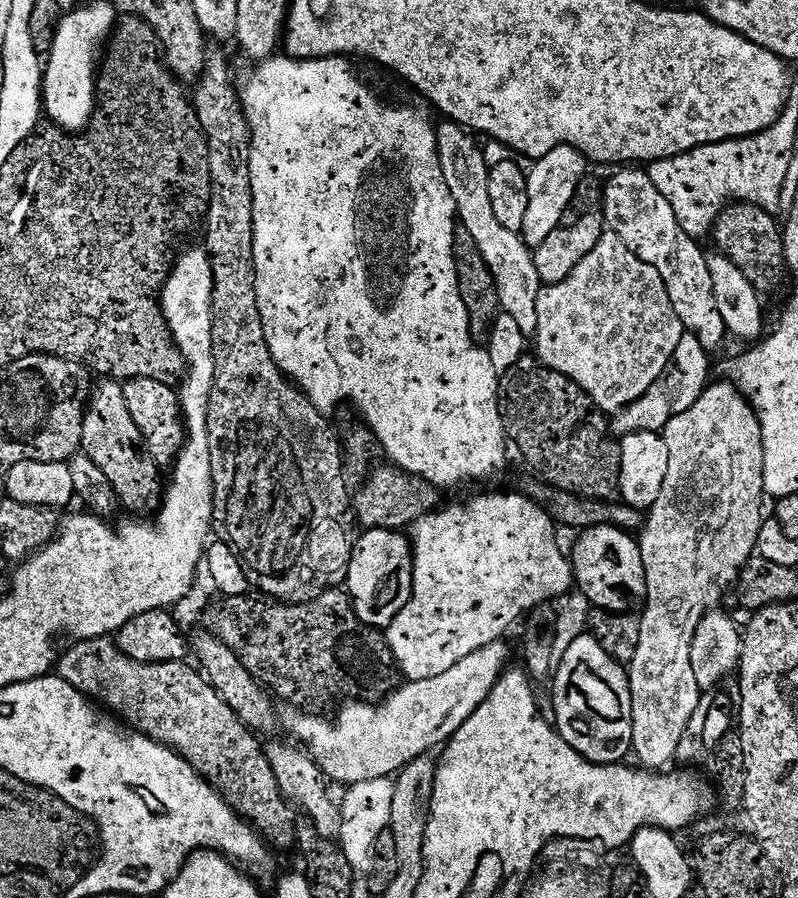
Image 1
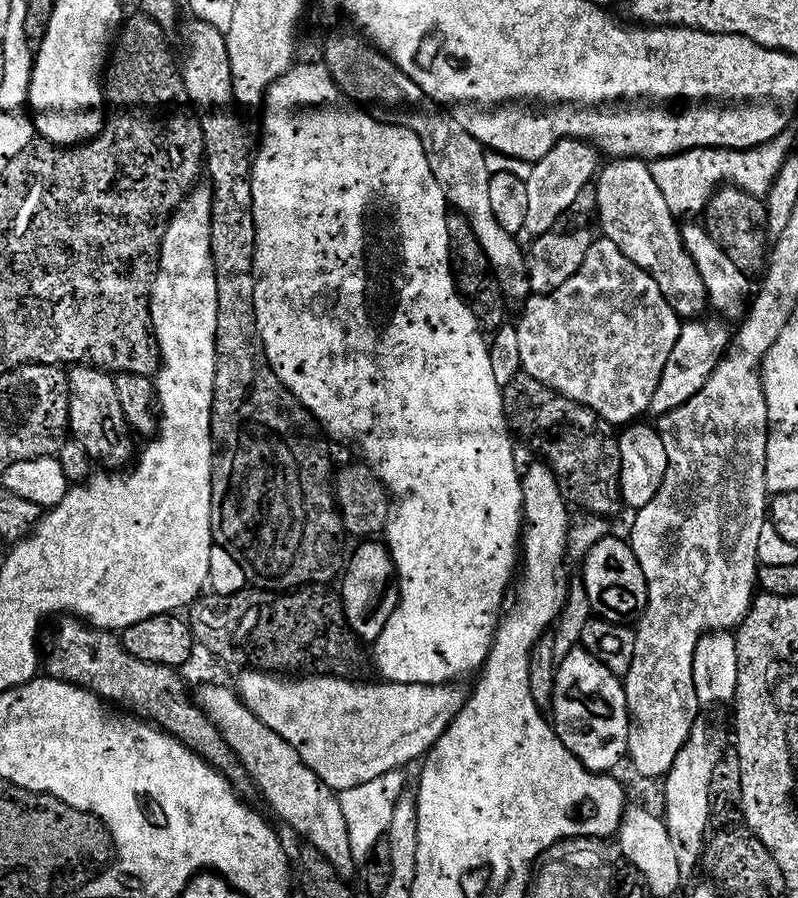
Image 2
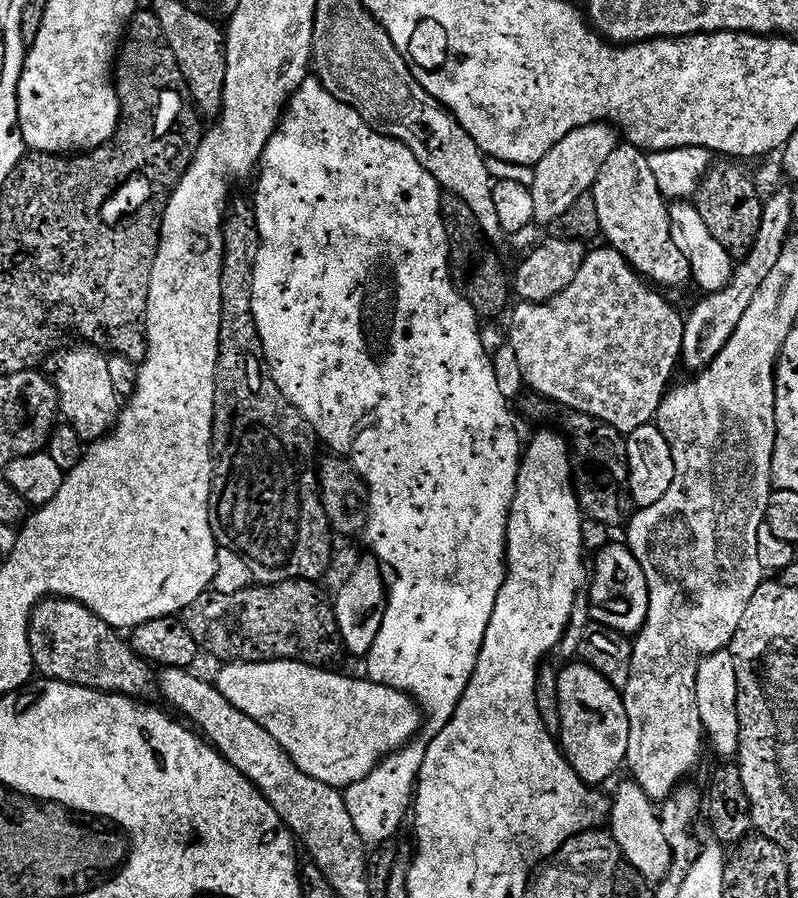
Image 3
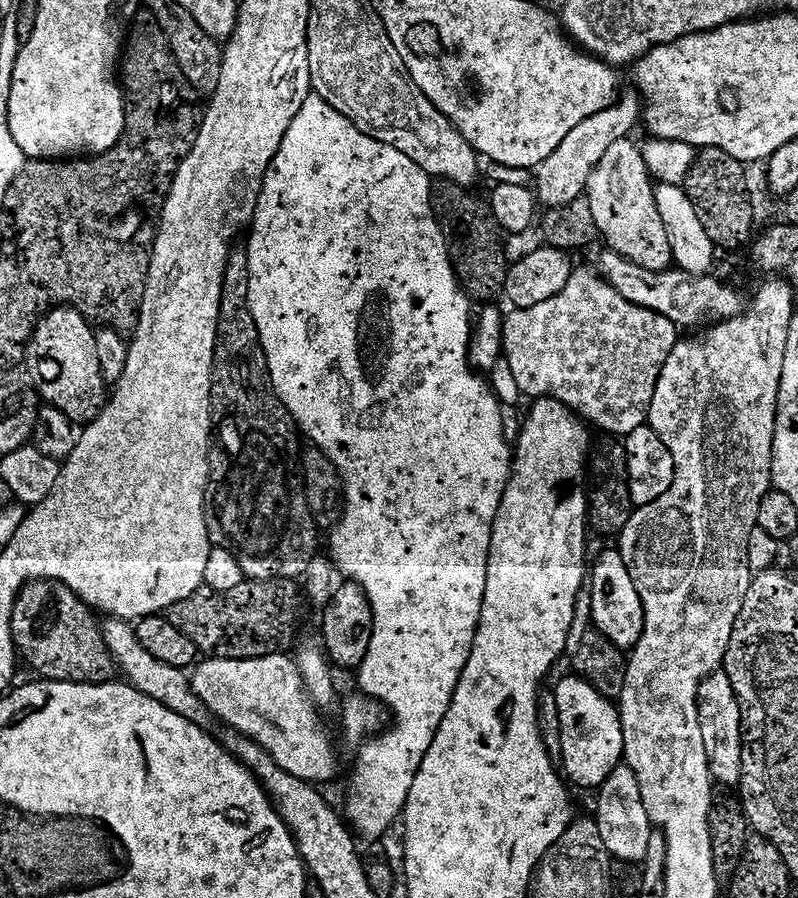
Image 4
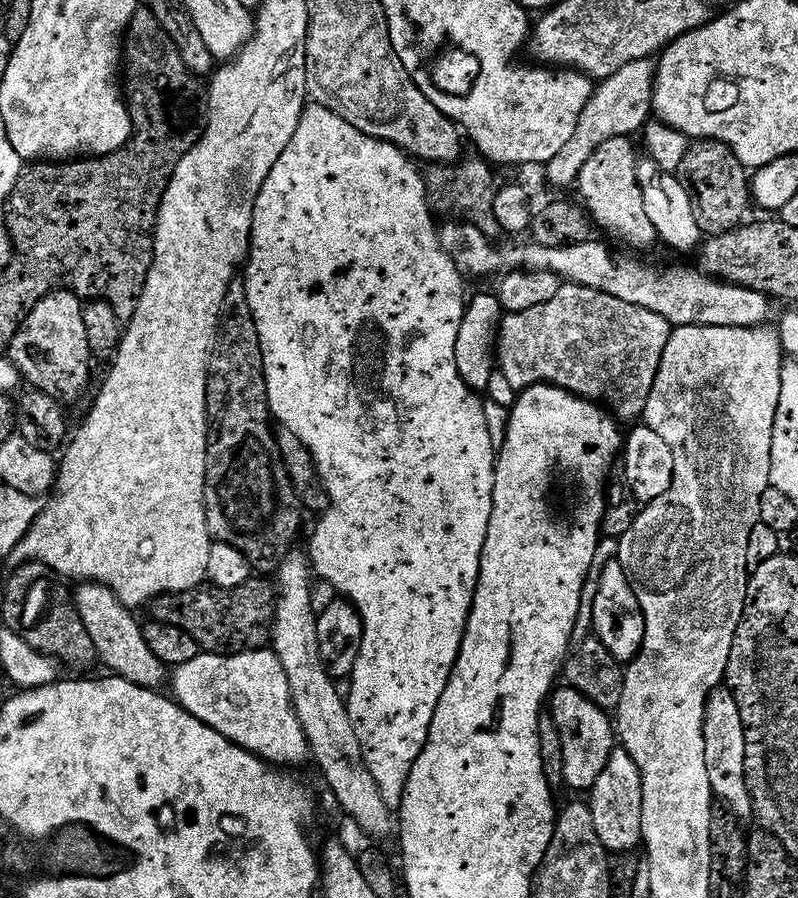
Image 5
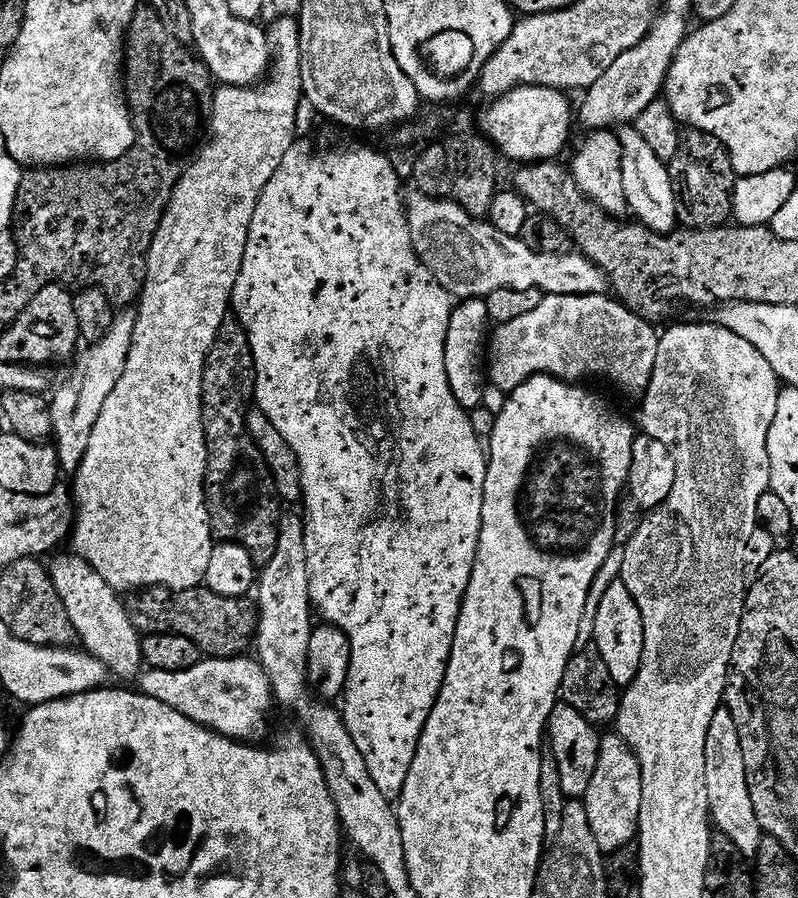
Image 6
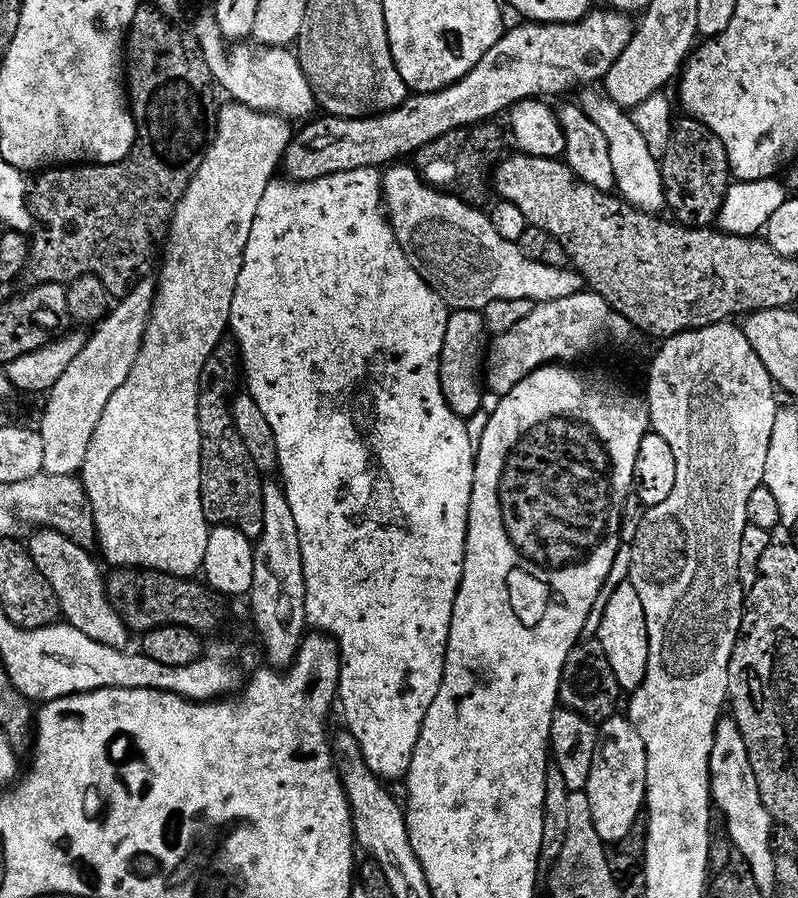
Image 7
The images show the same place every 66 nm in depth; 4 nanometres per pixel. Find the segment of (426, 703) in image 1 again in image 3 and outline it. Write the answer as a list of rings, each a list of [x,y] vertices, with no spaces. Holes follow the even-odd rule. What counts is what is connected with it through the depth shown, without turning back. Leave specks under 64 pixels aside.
[[[267,660],[257,664],[228,662],[214,677],[216,689],[234,706],[252,718],[286,750],[298,770],[326,782],[337,790],[349,788],[354,782],[369,776],[376,765],[392,752],[412,743],[422,728],[422,713],[415,700],[405,692],[390,686],[374,684],[367,678],[355,680],[352,676],[339,676],[327,667],[304,664],[300,660]]]

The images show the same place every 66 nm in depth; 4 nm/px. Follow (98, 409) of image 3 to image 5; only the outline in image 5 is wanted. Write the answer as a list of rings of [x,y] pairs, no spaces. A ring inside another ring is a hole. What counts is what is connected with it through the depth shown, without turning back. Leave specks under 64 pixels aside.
[[[57,290],[42,298],[30,310],[30,314],[20,325],[8,347],[7,357],[20,371],[21,377],[28,380],[33,389],[50,394],[61,402],[76,400],[88,388],[92,380],[94,355],[86,336],[86,323],[83,321],[85,305],[75,292]]]

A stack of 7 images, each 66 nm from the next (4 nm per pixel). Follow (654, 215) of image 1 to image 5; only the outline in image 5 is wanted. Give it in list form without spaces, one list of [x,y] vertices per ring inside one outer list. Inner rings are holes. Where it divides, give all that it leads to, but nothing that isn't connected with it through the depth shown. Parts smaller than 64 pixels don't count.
[[[629,137],[610,139],[595,152],[594,158],[586,162],[576,186],[584,196],[595,225],[618,234],[624,241],[640,248],[657,243],[658,235],[650,216],[646,213],[643,191],[639,184],[638,157],[634,143]]]

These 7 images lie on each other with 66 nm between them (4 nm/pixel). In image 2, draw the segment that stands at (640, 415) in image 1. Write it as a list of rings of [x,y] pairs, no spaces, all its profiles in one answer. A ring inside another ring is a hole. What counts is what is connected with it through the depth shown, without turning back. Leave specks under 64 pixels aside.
[[[709,318],[691,319],[685,321],[680,328],[677,342],[674,344],[673,353],[666,364],[662,378],[659,380],[658,389],[651,399],[649,413],[659,418],[666,413],[672,413],[680,406],[694,398],[698,391],[705,388],[706,382],[713,376],[727,350],[731,345],[732,332],[729,325],[721,319],[708,320]]]

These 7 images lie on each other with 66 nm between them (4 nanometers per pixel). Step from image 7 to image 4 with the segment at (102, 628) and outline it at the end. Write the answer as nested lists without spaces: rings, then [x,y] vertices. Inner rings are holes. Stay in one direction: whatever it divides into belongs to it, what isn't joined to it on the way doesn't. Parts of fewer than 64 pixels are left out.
[[[108,618],[103,621],[102,627],[106,646],[110,646],[110,652],[123,675],[124,672],[128,675],[125,676],[127,683],[142,694],[154,698],[154,702],[162,702],[162,706],[174,710],[174,714],[182,714],[182,718],[194,722],[199,728],[208,730],[213,727],[211,724],[214,724],[214,717],[198,698],[198,694],[192,688],[189,673],[185,669],[166,666],[166,662],[158,662],[158,658],[154,658],[154,654],[150,654],[150,650],[142,646],[135,627],[129,621]]]

